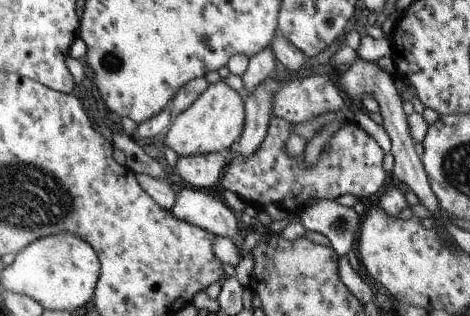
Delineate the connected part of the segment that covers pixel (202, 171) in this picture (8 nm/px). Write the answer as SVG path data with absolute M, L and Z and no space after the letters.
M220 152L180 156L176 165L178 175L196 190L212 189L223 177L224 167L226 167L226 158Z

